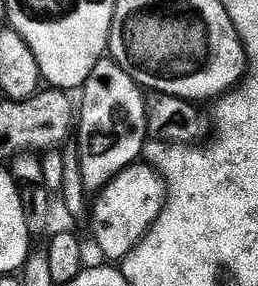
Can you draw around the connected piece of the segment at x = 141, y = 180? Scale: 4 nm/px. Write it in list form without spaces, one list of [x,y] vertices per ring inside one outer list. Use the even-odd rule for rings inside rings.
[[[139,161],[133,167],[121,171],[104,190],[97,192],[95,199],[98,200],[95,203],[93,200],[92,203],[94,239],[98,242],[99,249],[110,258],[107,260],[121,261],[150,232],[150,226],[162,212],[162,206],[166,203],[166,184],[163,183],[161,176],[153,167]]]

